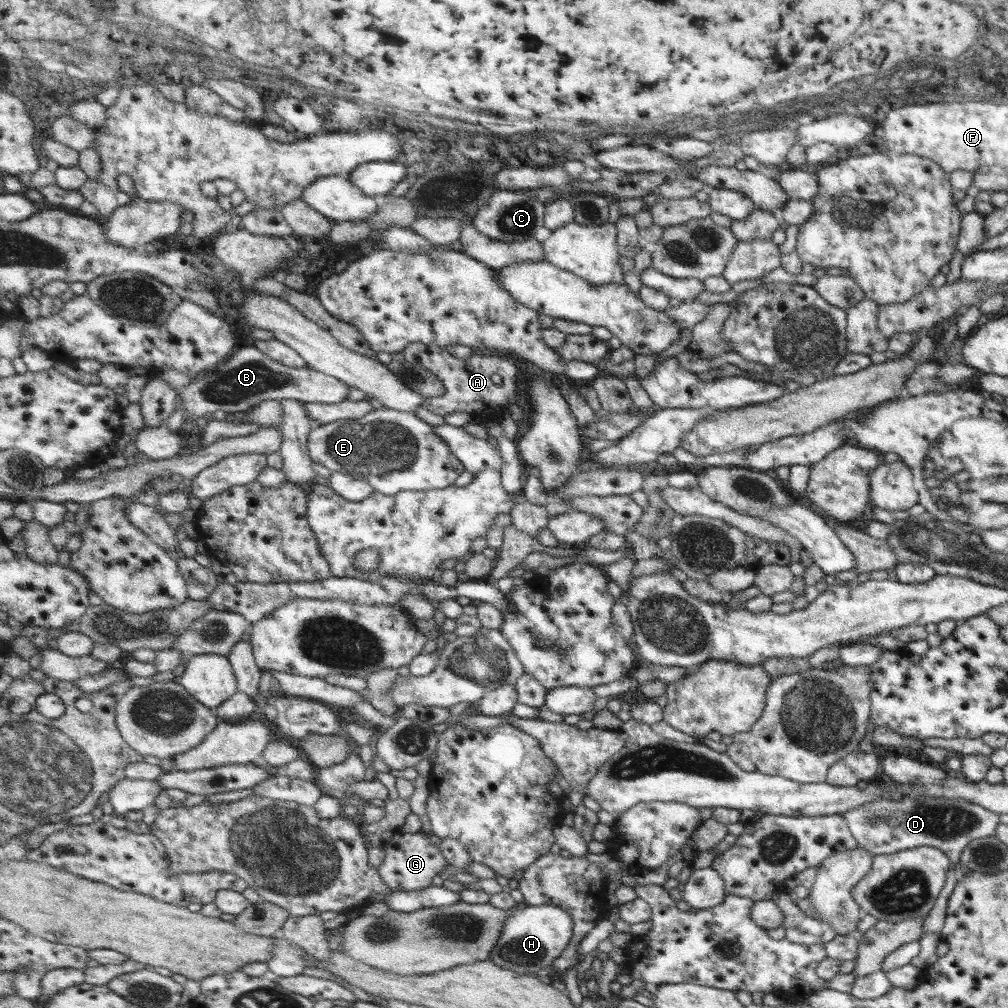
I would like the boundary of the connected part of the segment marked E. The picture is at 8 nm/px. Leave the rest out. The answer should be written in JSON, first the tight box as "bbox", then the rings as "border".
{"bbox":[308,407,466,495],"border":[[[384,407],[361,419],[346,419],[315,426],[308,450],[314,462],[332,472],[366,480],[387,495],[402,491],[429,491],[448,488],[466,470],[450,444],[416,413]]]}

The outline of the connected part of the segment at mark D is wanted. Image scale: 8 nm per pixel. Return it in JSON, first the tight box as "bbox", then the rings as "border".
{"bbox":[842,796,1002,864],"border":[[[904,796],[900,800],[882,797],[848,810],[842,817],[848,823],[857,847],[872,857],[918,846],[930,846],[940,850],[952,864],[959,863],[962,850],[972,840],[994,835],[996,826],[1002,822],[1000,815],[966,800],[928,797],[914,799]]]}

